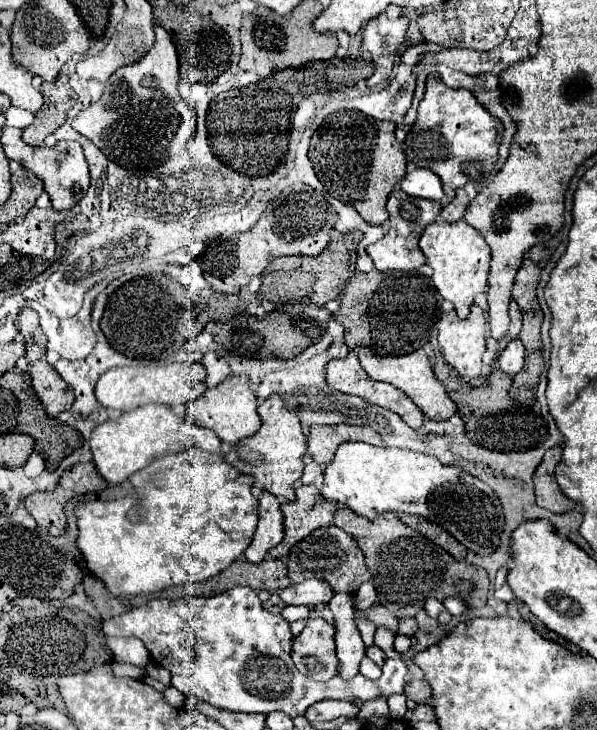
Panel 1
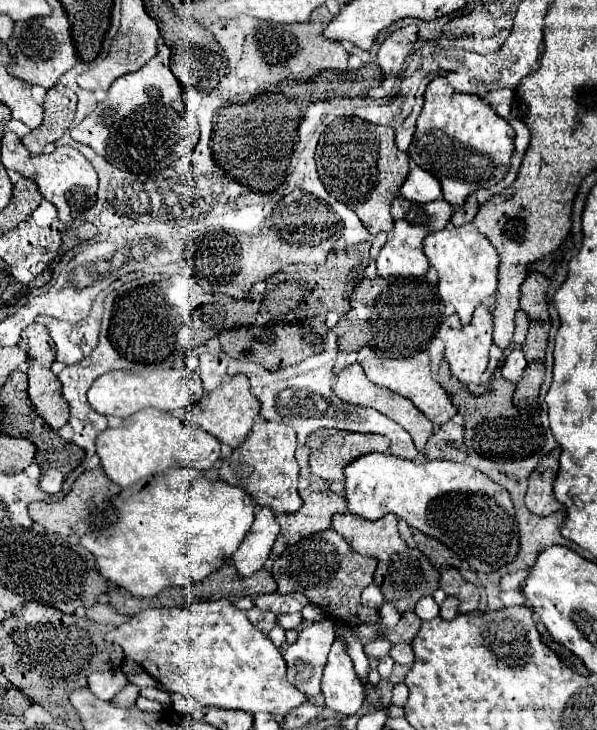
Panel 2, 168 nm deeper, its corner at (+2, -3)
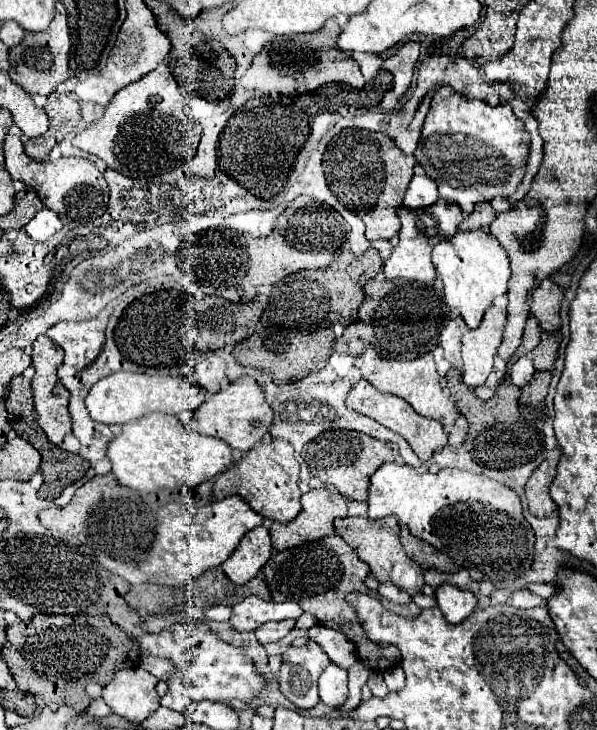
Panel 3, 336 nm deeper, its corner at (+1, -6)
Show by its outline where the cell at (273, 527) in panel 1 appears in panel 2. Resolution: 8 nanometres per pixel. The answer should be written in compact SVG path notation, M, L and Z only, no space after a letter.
M268 506L258 508L250 532L246 534L244 542L232 556L234 566L242 576L250 576L264 566L276 536L278 536L278 522L274 512Z

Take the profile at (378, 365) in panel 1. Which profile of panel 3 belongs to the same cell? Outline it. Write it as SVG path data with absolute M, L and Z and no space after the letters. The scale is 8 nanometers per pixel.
M427 353L427 357L415 357L415 359L393 359L393 387L383 387L379 391L405 399L407 403L411 403L411 407L419 415L435 419L441 425L453 425L455 419L459 417L455 403L449 399L449 395L439 385L439 375L435 369L433 353Z

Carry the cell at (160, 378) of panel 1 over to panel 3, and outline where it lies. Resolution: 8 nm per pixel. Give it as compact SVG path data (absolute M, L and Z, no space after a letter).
M115 373L91 387L85 397L91 419L105 425L123 425L153 411L177 415L181 411L195 411L205 401L205 391L193 377L165 377L165 375L139 375L139 373Z

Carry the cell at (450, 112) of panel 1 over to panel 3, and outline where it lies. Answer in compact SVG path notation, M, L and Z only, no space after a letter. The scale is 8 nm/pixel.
M441 87L435 91L431 109L425 117L423 133L421 133L421 145L415 151L417 163L425 169L427 177L431 177L437 187L439 195L447 201L455 201L465 213L471 213L475 203L479 201L491 201L493 197L511 197L515 189L519 187L519 181L523 181L523 173L527 171L527 155L529 155L529 143L531 137L523 125L513 113L509 105L497 105L491 107L485 101L469 99L451 87Z

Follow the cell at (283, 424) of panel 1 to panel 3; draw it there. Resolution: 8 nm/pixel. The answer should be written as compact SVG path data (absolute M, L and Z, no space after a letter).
M273 439L269 443L255 445L241 461L237 461L233 467L223 471L215 479L213 501L221 501L225 497L239 495L259 515L263 515L271 521L289 523L301 511L301 503L299 503L301 493L297 487L297 477L299 477L299 463L293 457L291 443L283 441L283 439Z

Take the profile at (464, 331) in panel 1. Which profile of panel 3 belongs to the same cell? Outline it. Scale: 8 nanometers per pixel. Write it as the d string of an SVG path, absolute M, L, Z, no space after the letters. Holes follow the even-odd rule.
M489 307L481 325L477 329L461 329L455 339L455 347L447 347L447 339L443 337L441 333L441 347L445 349L445 357L449 361L453 361L455 367L461 367L461 373L463 373L463 383L469 387L469 389L475 389L479 385L485 383L487 375L493 371L493 357L497 355L497 349L503 341L503 329L505 329L505 323L507 323L507 311L505 309L497 309L497 307ZM453 349L455 349L455 357L453 357ZM459 357L461 357L461 365L459 365Z

